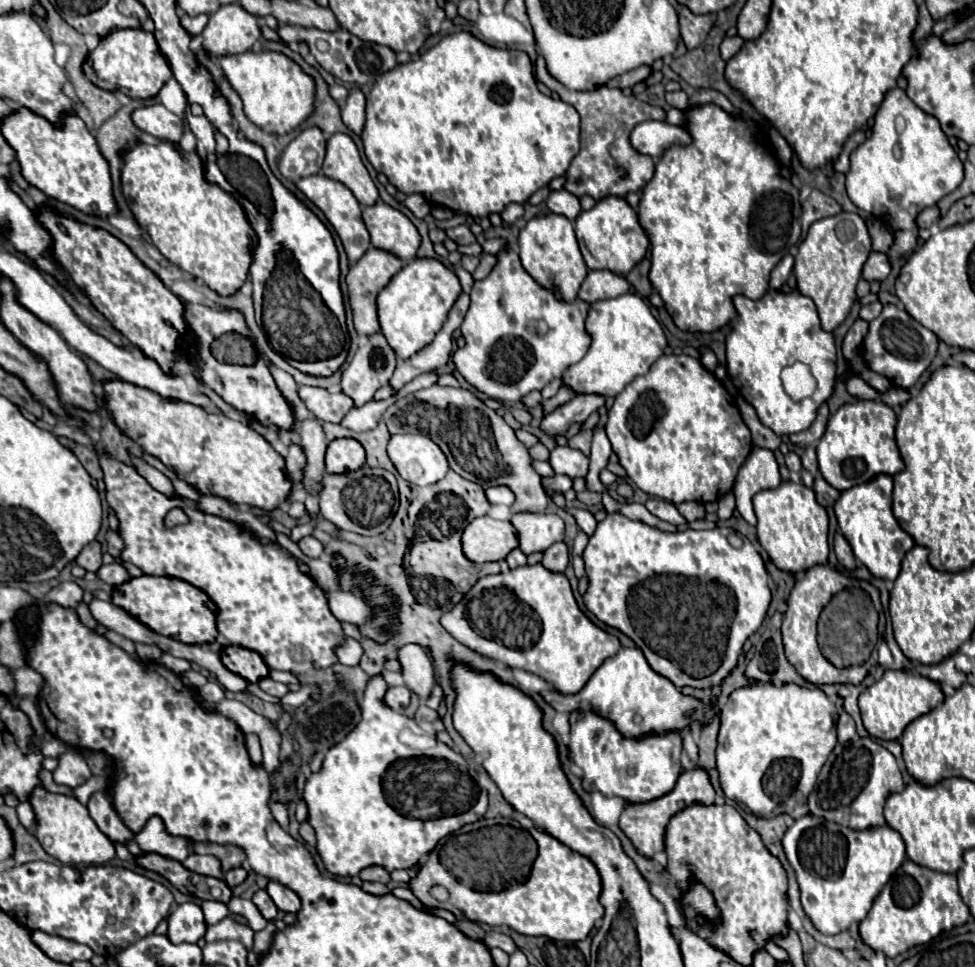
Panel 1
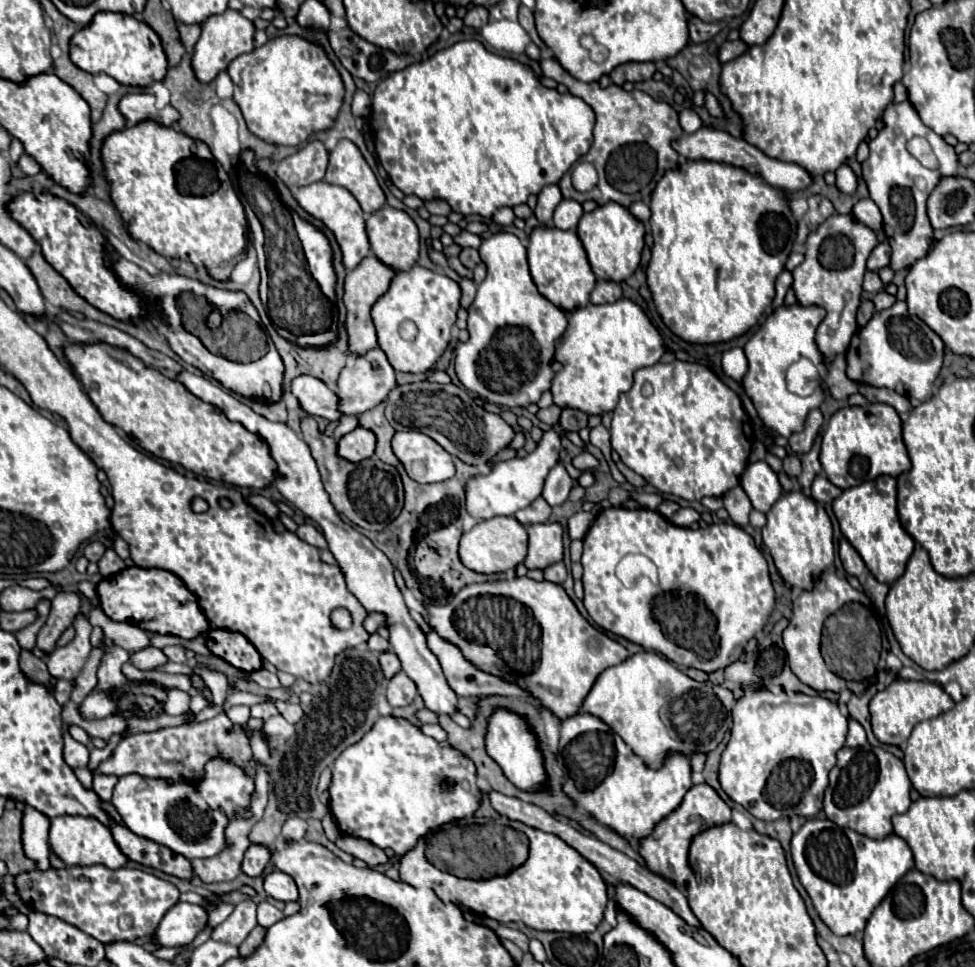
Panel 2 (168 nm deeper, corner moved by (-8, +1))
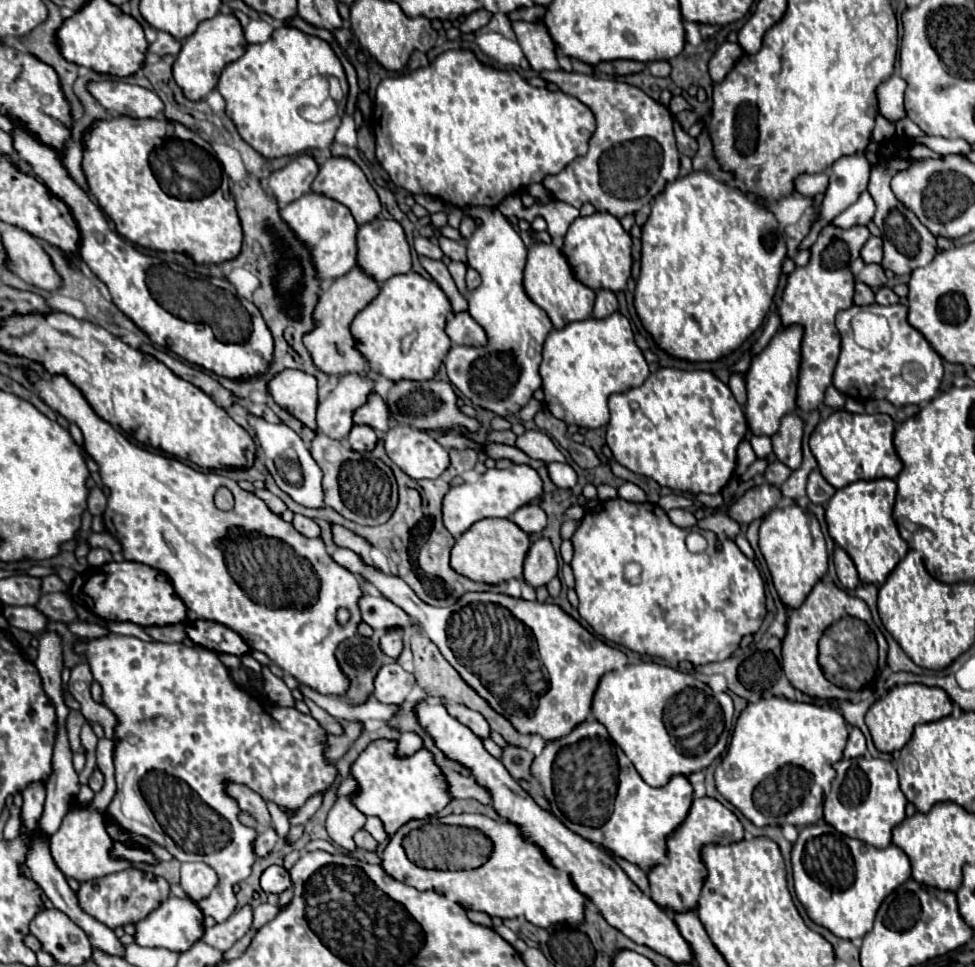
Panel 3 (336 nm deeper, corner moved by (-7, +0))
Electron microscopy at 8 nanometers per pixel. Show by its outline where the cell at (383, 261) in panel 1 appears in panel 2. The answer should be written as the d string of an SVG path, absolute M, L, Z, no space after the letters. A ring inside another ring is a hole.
M368 254L360 266L356 266L352 272L346 274L344 280L344 304L348 310L348 318L346 318L346 330L350 336L350 350L358 352L358 354L366 354L368 350L378 346L378 338L376 338L376 328L370 316L372 306L376 304L376 300L388 290L392 278L394 278L396 270L388 264L384 264L382 260L376 258L376 254Z

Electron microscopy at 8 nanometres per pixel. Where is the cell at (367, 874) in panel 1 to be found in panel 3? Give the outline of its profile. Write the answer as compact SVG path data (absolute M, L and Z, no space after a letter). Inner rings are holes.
M361 829L361 831L357 831L355 833L355 845L357 847L363 847L363 849L367 849L367 851L375 851L375 847L377 847L377 841L371 837L371 833L367 833L365 829Z

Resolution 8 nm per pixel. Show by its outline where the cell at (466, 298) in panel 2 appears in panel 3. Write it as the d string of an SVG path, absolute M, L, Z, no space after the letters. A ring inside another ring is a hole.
M449 263L449 273L457 285L459 291L465 291L465 271L467 271L467 265L465 263Z

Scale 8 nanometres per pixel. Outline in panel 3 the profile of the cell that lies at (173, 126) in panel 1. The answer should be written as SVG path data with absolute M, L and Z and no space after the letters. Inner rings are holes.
M105 79L105 81L89 81L87 91L105 109L117 115L141 119L141 117L157 117L163 111L163 101L157 97L157 93L139 85Z

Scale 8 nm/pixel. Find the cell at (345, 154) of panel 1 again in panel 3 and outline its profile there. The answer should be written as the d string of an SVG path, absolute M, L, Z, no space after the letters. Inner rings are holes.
M345 157L327 159L323 163L323 167L319 169L313 185L311 185L311 191L319 193L319 195L325 195L329 199L335 199L341 205L345 205L351 211L351 215L353 215L357 225L369 223L371 219L375 219L381 213L381 203L379 203L379 197L377 197L375 189L369 185L369 181L365 179L363 171L353 161L349 161Z

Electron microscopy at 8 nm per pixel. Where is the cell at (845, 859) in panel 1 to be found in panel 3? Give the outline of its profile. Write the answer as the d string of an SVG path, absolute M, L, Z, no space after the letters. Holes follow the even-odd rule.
M825 821L807 825L799 831L799 839L791 851L791 863L795 893L809 919L849 941L871 931L883 899L911 877L909 859L897 845L877 849L859 839L837 833Z

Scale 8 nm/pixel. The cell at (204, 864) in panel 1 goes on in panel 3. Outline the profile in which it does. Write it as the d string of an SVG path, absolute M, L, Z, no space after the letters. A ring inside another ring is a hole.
M183 863L181 865L181 889L195 903L199 899L209 897L213 887L217 885L217 873L205 863Z

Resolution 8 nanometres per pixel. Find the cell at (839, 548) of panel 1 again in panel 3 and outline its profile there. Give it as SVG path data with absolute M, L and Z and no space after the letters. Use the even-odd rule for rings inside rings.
M837 547L833 551L833 563L835 563L837 577L839 577L841 585L849 591L855 591L855 587L859 585L859 575L857 575L857 569L855 569L851 557L841 547Z

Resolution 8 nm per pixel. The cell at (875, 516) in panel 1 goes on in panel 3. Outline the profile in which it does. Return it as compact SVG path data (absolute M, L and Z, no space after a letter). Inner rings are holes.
M861 479L843 489L837 489L825 507L829 535L853 559L859 579L863 583L871 583L877 587L883 585L887 575L909 551L891 517L895 493L897 485L893 479L873 479L873 481Z

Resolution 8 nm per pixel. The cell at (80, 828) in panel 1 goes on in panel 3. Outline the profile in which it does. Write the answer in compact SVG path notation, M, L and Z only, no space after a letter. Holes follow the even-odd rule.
M101 737L97 743L97 765L103 771L105 783L103 789L95 794L93 801L89 807L81 809L81 811L69 811L59 827L59 831L55 835L51 835L49 839L49 849L51 849L51 857L55 861L55 865L63 871L65 877L77 879L79 883L85 881L93 881L117 871L123 871L127 867L131 867L131 863L127 861L117 861L109 855L111 849L111 837L105 829L103 814L107 812L109 803L116 793L116 782L114 776L113 765L113 747L115 741L113 739L105 739Z

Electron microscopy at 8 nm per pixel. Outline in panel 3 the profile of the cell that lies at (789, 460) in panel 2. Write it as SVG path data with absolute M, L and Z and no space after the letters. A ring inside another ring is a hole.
M773 461L773 463L769 463L769 467L765 469L763 475L765 475L765 479L767 479L771 485L781 487L781 485L787 481L787 477L791 475L791 469L789 469L787 465L779 463L779 461Z

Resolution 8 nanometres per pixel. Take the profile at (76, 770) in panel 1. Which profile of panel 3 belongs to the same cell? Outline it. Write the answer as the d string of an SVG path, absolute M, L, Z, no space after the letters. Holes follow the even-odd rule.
M231 783L227 789L229 789L229 795L237 799L239 807L255 817L255 821L259 823L261 829L267 829L271 825L271 815L267 811L267 803L257 793L253 793L245 785L237 785L237 783Z

